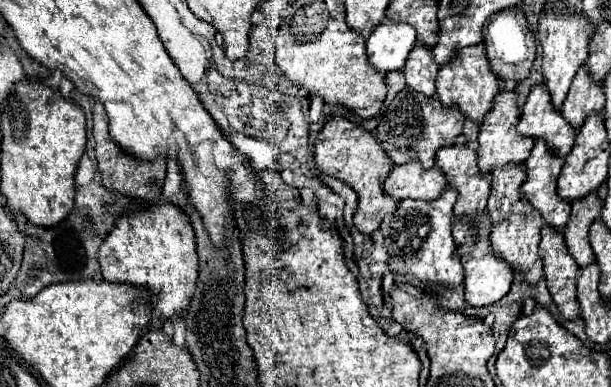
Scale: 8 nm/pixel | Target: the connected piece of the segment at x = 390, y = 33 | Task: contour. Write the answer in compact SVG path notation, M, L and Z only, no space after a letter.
M379 24L367 38L369 62L381 72L401 70L415 40L415 28L409 24Z

